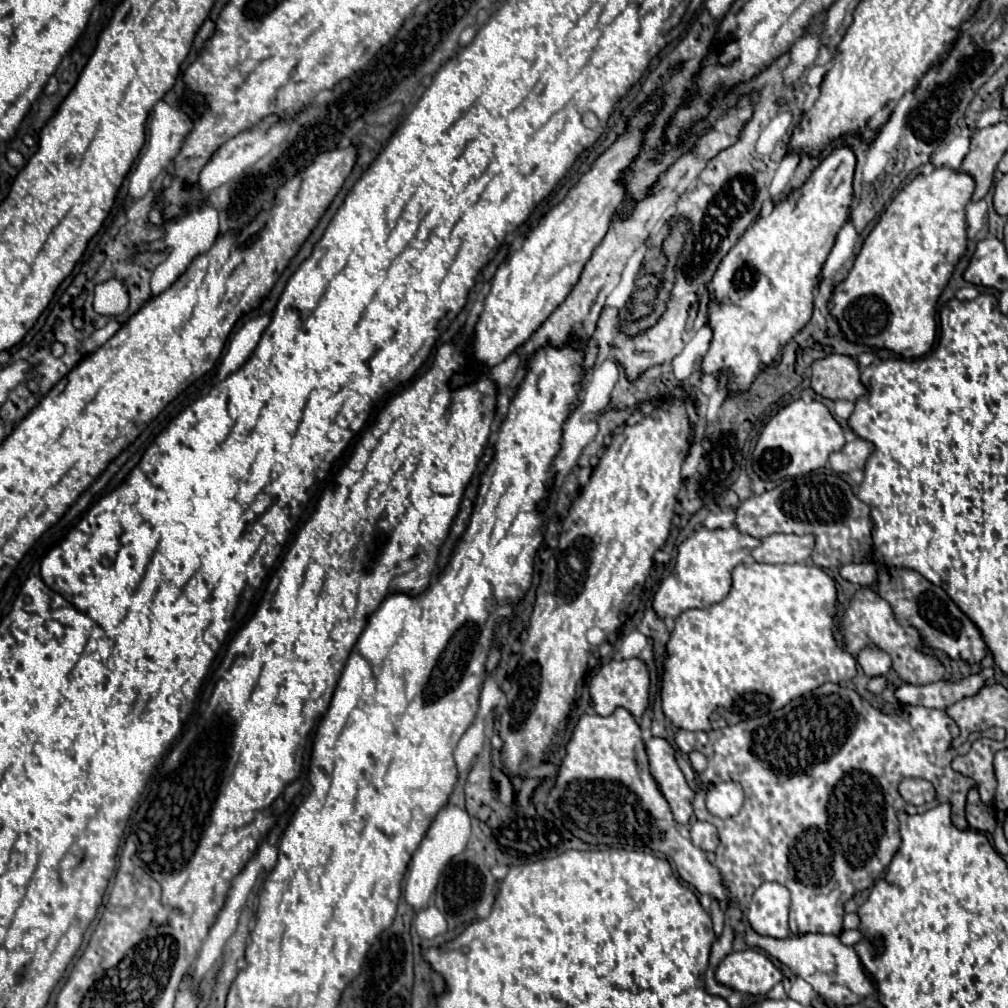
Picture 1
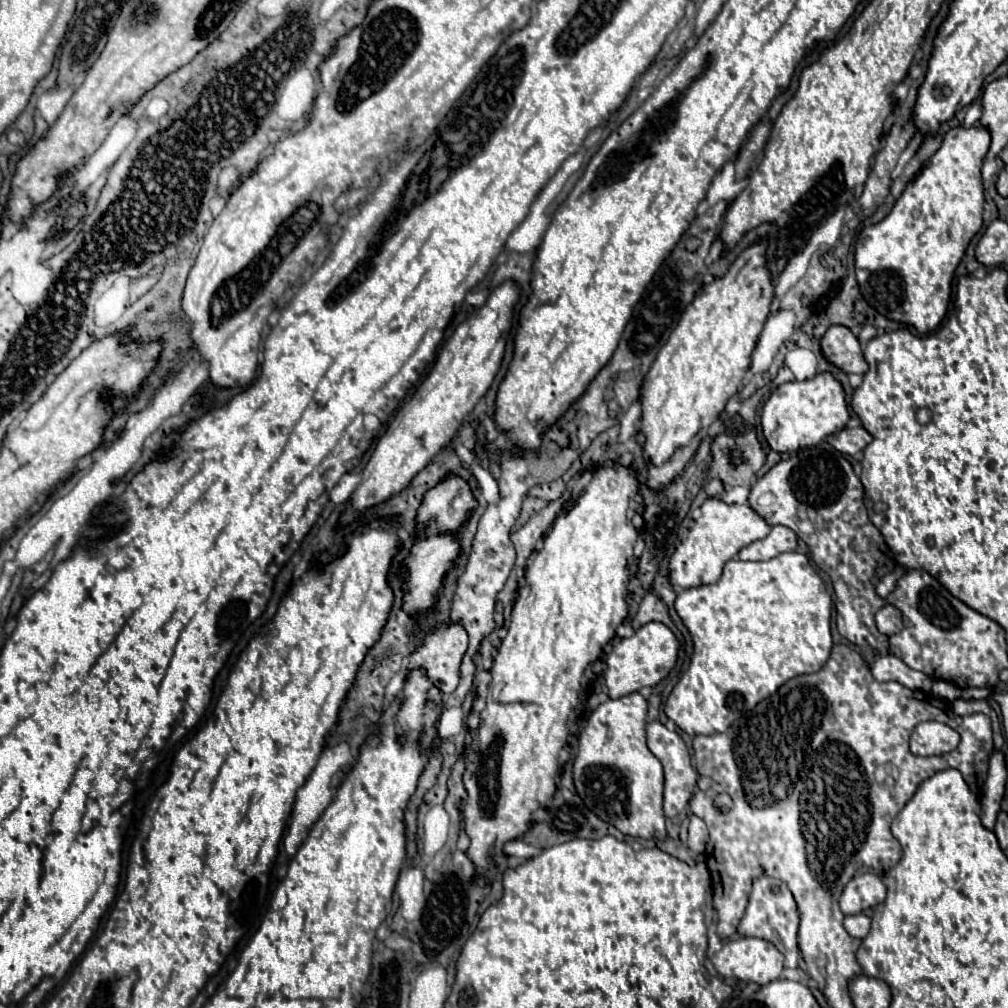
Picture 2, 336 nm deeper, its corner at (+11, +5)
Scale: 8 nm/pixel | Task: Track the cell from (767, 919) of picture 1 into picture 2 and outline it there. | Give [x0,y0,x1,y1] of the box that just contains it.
[737,876,799,968]

